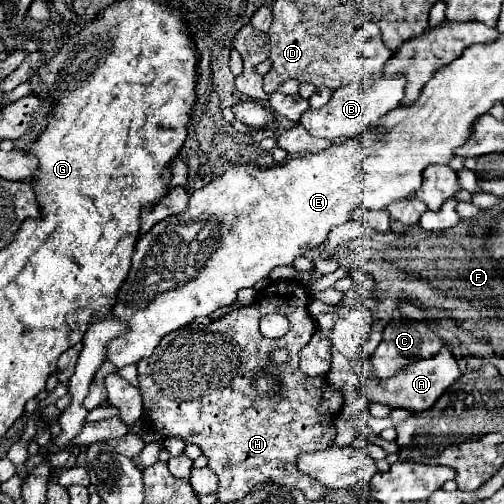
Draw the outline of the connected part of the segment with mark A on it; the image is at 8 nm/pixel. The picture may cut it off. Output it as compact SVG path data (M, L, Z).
M444 346L436 356L414 362L388 380L364 376L362 378L362 394L370 404L380 402L380 404L396 406L396 408L400 406L400 408L410 408L414 412L424 412L424 410L430 410L434 406L434 402L446 392L446 388L452 386L460 376L462 376L462 372L460 372L460 366L458 366L454 354Z

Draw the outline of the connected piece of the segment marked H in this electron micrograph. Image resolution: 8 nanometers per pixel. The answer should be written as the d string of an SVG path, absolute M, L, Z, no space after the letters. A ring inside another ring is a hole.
M284 280L268 286L264 292L274 294L270 298L262 296L250 306L232 310L226 316L212 320L208 326L188 324L184 328L178 328L162 340L162 352L154 352L150 358L138 362L138 388L144 398L146 426L156 430L162 438L178 436L186 444L200 446L202 454L208 458L208 468L220 480L220 502L240 500L248 496L248 492L252 492L254 488L262 488L264 484L290 486L300 490L308 500L318 500L324 498L330 490L322 488L320 484L316 484L316 480L298 472L296 456L304 450L324 450L332 444L332 438L336 434L334 418L342 408L342 394L334 386L328 386L326 378L310 378L298 368L300 348L304 348L304 344L308 344L308 340L312 338L312 332L316 332L316 324L308 314L308 304L312 296L306 286L294 280ZM268 312L284 314L290 320L290 332L286 336L270 340L260 334L258 322ZM272 348L286 348L292 356L292 364L270 364L268 352ZM260 374L274 376L280 384L280 390L272 396L260 396L260 392L256 392L256 378Z

